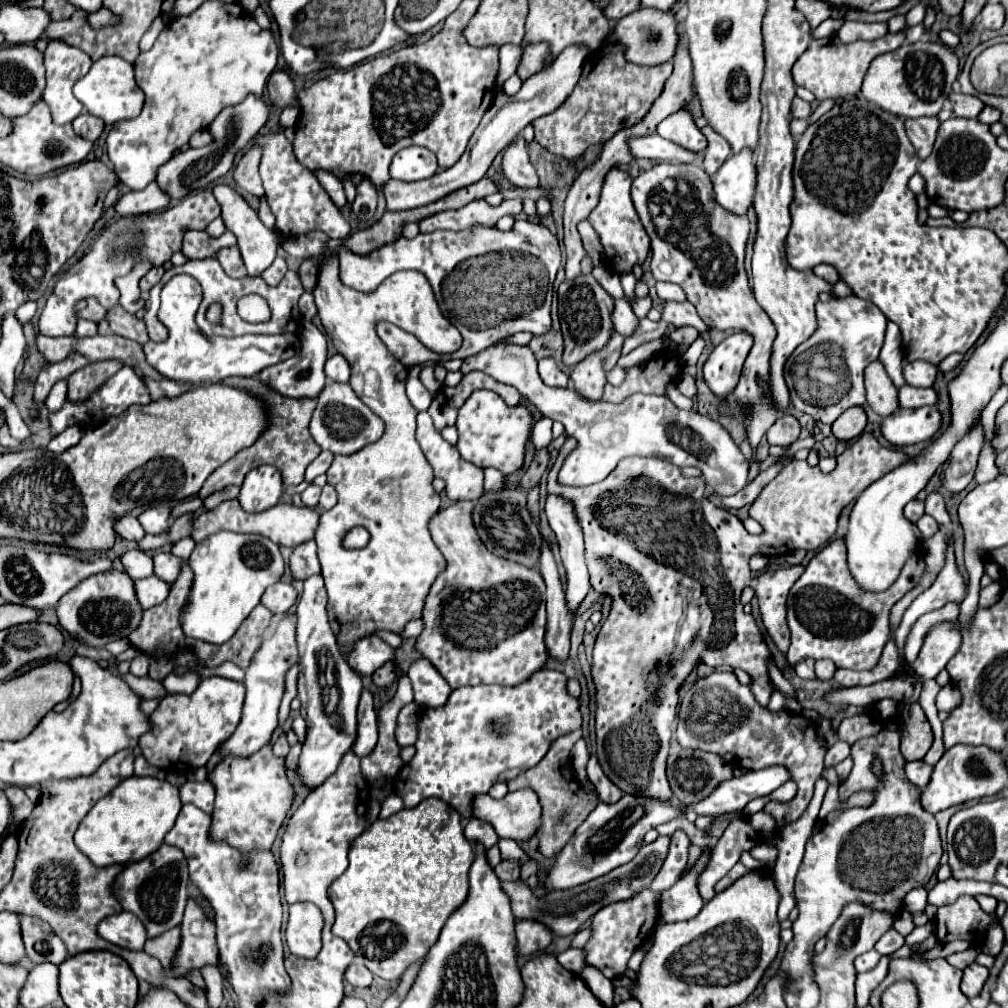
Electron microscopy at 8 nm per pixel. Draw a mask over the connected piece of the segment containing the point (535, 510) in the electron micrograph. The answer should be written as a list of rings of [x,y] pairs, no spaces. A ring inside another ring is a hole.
[[[535,485],[529,491],[527,501],[529,501],[529,513],[533,513],[533,523],[539,525],[539,485]]]

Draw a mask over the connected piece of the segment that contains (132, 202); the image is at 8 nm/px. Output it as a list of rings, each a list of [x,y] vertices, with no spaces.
[[[153,181],[143,191],[125,193],[115,203],[115,211],[117,211],[117,215],[143,215],[143,213],[161,211],[167,205],[169,205],[169,197],[165,197],[165,193]]]

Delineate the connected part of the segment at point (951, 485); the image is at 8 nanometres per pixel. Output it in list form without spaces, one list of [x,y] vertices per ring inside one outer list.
[[[977,419],[977,425],[973,425],[973,429],[969,429],[969,433],[957,443],[957,447],[953,447],[943,465],[943,487],[949,493],[959,493],[973,481],[983,441],[983,423]]]

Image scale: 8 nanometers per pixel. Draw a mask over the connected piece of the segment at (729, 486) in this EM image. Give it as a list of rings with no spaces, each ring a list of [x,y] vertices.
[[[501,343],[467,357],[461,371],[469,373],[473,369],[517,387],[539,413],[551,417],[553,421],[561,421],[565,425],[565,433],[579,441],[579,447],[561,467],[559,483],[589,485],[603,481],[617,467],[617,463],[629,455],[653,455],[667,459],[677,467],[699,467],[703,471],[703,479],[715,489],[717,495],[735,495],[749,483],[749,461],[733,443],[727,429],[693,409],[675,407],[665,395],[635,393],[623,403],[589,401],[573,387],[553,389],[545,385],[537,373],[537,359],[529,347],[507,347]]]

